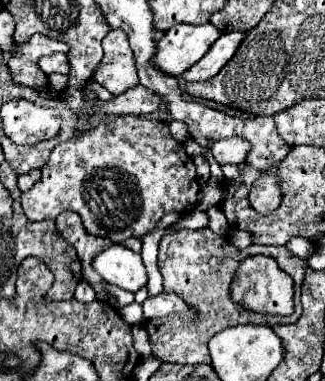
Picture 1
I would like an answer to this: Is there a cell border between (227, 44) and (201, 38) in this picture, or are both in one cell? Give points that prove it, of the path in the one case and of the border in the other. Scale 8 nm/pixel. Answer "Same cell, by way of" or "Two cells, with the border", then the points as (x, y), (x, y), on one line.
Two cells, with the border (181, 75), (185, 70), (193, 66), (195, 62), (201, 60), (209, 51), (209, 48), (222, 35)

